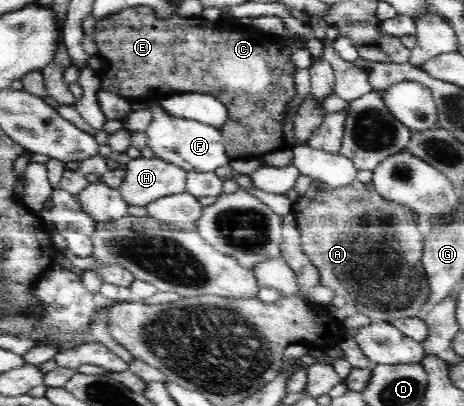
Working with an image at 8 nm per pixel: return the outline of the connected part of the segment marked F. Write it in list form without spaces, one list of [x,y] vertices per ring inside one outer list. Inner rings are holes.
[[[156,106],[152,110],[154,118],[146,130],[146,143],[154,151],[155,158],[160,158],[188,172],[212,172],[229,164],[230,159],[226,155],[224,139],[218,127],[203,124],[198,120],[171,116],[160,110],[160,107]]]

